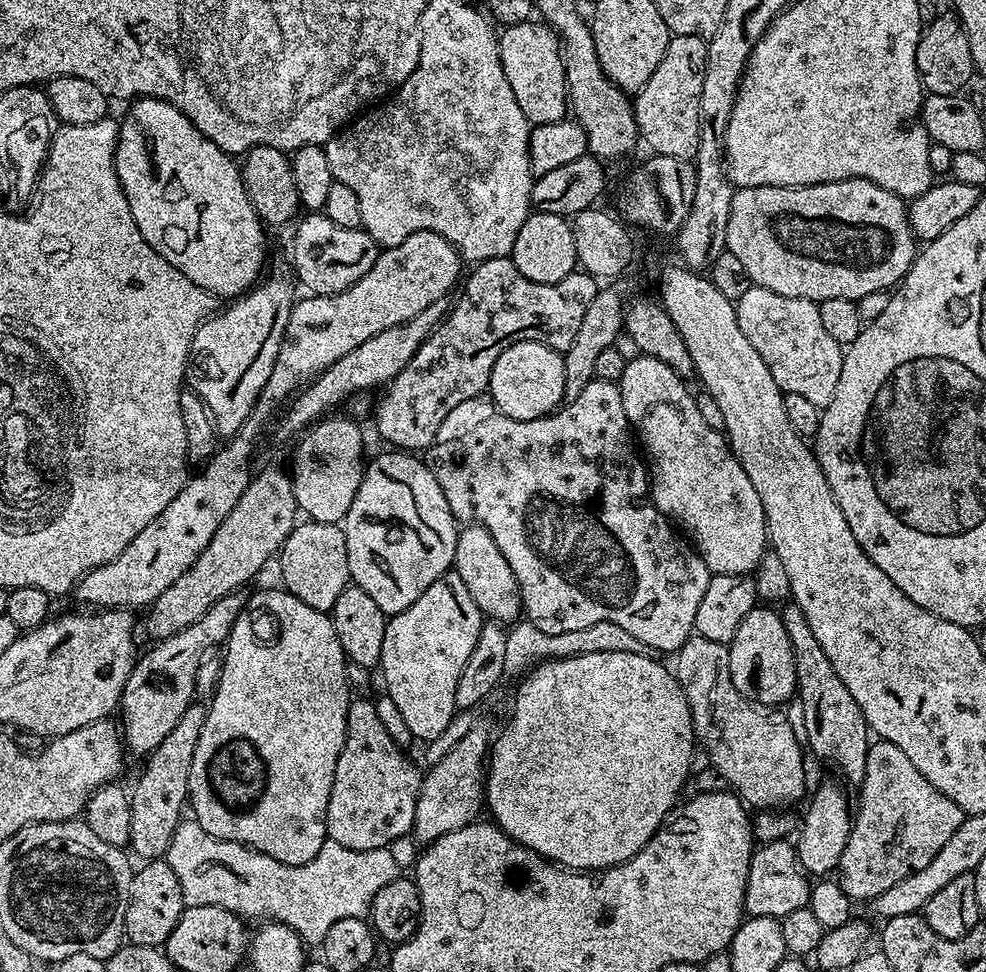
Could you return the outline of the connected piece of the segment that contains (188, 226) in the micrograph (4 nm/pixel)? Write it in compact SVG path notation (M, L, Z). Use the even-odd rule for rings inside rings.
M137 98L131 101L129 108L132 109L129 110L128 117L122 120L120 137L116 139L116 173L120 179L122 190L126 194L126 202L130 202L130 214L134 214L134 222L138 226L138 230L142 230L142 238L146 238L146 242L150 242L150 246L156 253L162 258L166 258L166 262L170 262L170 266L182 270L182 274L186 274L186 278L190 278L190 282L194 282L194 286L202 286L202 290L211 292L213 297L235 298L243 296L261 279L260 271L264 268L264 231L266 228L248 196L244 177L237 161L235 164L232 161L235 159L229 153L214 146L214 142L207 140L180 111L164 100Z

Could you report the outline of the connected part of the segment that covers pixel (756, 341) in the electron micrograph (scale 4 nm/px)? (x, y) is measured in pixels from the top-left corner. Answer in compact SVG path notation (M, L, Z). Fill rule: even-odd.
M754 286L746 290L746 294L742 294L740 300L735 301L735 306L742 334L746 334L750 346L758 350L762 362L766 362L766 370L770 370L774 382L778 382L780 391L799 394L801 398L814 402L814 406L824 409L830 398L834 398L834 390L838 390L838 378L842 374L845 349L838 342L834 342L834 338L830 338L826 325L822 323L819 305L812 300L786 298L782 294L774 294L774 290Z

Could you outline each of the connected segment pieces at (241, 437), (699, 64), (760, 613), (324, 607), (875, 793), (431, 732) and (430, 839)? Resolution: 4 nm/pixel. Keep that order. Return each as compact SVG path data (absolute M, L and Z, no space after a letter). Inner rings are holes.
M419 232L410 234L410 238L406 238L406 242L398 242L398 246L383 249L380 257L374 262L374 266L370 266L370 270L366 270L366 274L362 274L362 278L358 278L354 286L333 296L312 294L307 297L309 300L297 299L289 314L288 325L280 343L280 353L274 362L274 370L270 370L270 382L266 382L250 418L246 418L246 422L242 422L240 429L227 437L217 447L216 452L203 461L201 468L204 469L197 476L196 473L189 475L188 483L182 490L178 490L174 502L170 502L170 506L166 506L166 510L162 510L162 514L158 514L158 518L154 518L154 522L150 522L146 530L141 530L138 538L134 538L134 542L130 542L130 546L126 546L126 550L122 550L118 558L90 570L79 580L74 589L74 596L77 596L84 604L92 604L88 606L96 610L109 608L137 610L136 608L142 604L151 606L158 598L158 594L166 590L166 586L174 586L174 582L178 582L178 578L182 578L182 574L190 570L198 554L202 554L210 538L214 538L218 526L222 526L230 510L238 506L238 498L242 498L250 479L248 455L255 450L256 439L259 438L260 431L267 426L268 419L270 419L270 424L273 417L277 415L276 407L283 402L284 396L291 397L305 382L329 368L334 362L338 362L342 354L350 354L354 346L362 346L366 338L374 338L374 334L390 326L398 326L414 318L414 314L422 314L426 306L445 299L449 295L447 292L455 286L456 279L458 279L457 284L461 279L460 264L462 265L462 257L457 252L455 244L451 244L449 240L433 232Z
M672 36L666 46L666 54L662 54L662 62L658 62L658 70L654 70L654 74L650 74L650 78L646 82L646 86L642 86L639 92L634 96L634 111L636 114L636 131L639 139L644 140L653 149L651 150L657 156L665 156L666 158L678 158L679 160L692 160L698 150L698 142L700 141L700 103L702 102L702 84L706 82L706 64L708 62L708 40L703 36Z
M775 607L752 608L750 614L742 618L742 626L738 626L738 634L734 634L732 643L727 645L727 650L730 678L740 692L751 693L761 705L784 706L797 695L790 634L786 634L786 626L782 626L782 618ZM751 688L753 693L750 691Z
M317 520L297 523L280 547L279 560L279 583L284 591L319 612L331 613L334 602L338 602L338 594L349 587L350 562L346 554L346 534L340 524Z
M877 739L869 743L866 774L864 781L858 785L858 792L860 805L855 805L852 833L848 836L846 850L842 850L838 869L842 890L846 890L853 902L867 902L878 894L886 894L886 890L890 890L890 886L898 886L902 878L913 876L918 870L930 866L934 854L938 854L938 850L946 846L946 841L953 836L954 830L958 830L958 826L962 826L966 815L953 800L942 794L942 790L933 786L922 774L922 770L918 770L918 766L914 766L914 762L910 762L910 758L906 758L906 754L902 754L902 750L898 750L898 746L894 746L889 740Z
M455 570L438 578L414 606L406 606L398 615L388 617L378 672L384 675L383 691L394 698L417 741L438 739L451 726L452 715L457 715L454 690L458 690L462 666L466 666L474 642L478 642L481 623L478 606L474 606L474 598L470 598Z
M476 724L420 781L418 802L414 806L411 835L420 846L433 844L442 834L462 830L473 823L486 804L486 761L490 755L490 736L482 725Z

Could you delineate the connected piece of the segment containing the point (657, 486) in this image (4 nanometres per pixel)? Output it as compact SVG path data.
M641 354L629 359L618 383L628 423L632 425L632 431L638 437L643 451L644 448L648 451L646 464L650 469L650 495L653 506L663 516L667 516L673 525L683 529L687 539L715 575L746 576L755 573L768 544L764 507L758 490L754 490L754 482L746 478L746 470L742 470L725 433L710 430L710 426L706 426L696 405L695 395L691 391L688 393L688 388L684 385L687 383L674 370L670 370L666 362L658 362L658 358Z

